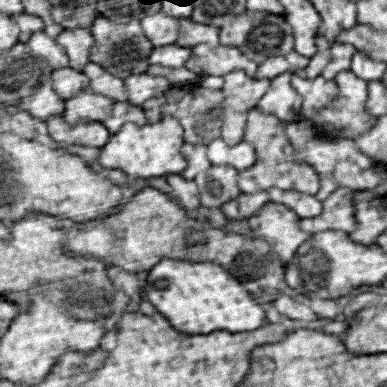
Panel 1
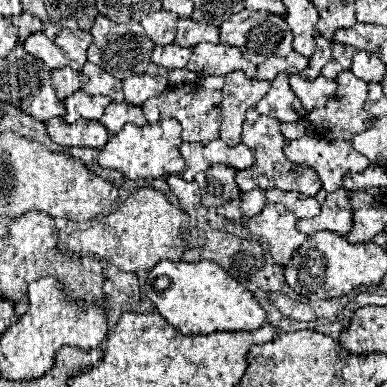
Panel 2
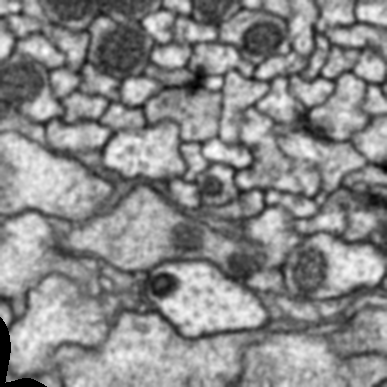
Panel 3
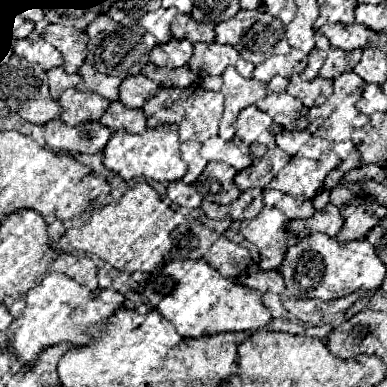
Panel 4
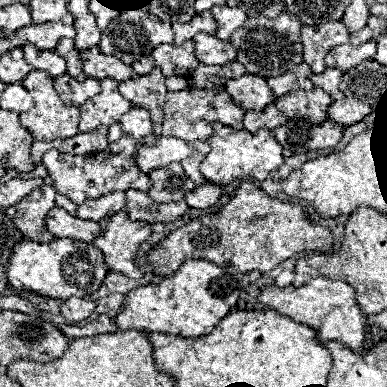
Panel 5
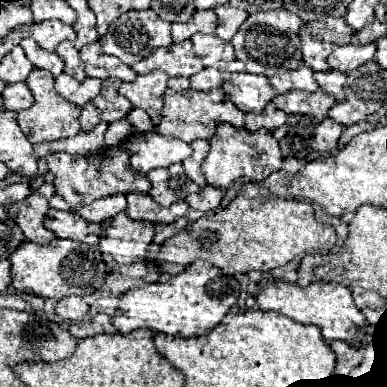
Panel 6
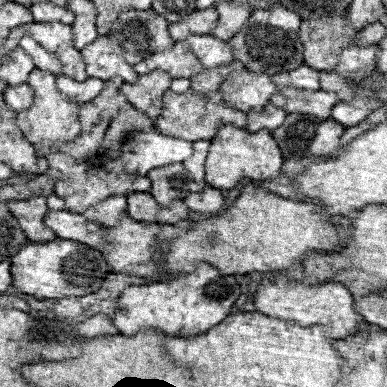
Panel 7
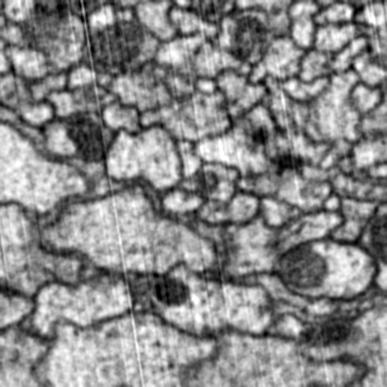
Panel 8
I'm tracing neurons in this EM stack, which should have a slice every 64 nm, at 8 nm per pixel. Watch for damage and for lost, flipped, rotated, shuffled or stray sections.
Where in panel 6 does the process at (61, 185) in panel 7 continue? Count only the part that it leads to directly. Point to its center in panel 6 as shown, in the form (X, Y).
(79, 180)

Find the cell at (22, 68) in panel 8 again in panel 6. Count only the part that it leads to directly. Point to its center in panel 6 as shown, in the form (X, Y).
(344, 59)

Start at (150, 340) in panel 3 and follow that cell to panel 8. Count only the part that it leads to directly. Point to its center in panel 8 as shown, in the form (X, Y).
(137, 351)

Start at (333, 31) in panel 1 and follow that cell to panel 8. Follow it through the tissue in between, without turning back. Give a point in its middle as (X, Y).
(340, 14)

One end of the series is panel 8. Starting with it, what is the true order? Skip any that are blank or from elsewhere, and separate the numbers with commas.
8, 7, 6, 5, 4, 3, 2, 1

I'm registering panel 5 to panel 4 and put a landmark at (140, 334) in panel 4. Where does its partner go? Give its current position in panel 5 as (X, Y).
(246, 334)

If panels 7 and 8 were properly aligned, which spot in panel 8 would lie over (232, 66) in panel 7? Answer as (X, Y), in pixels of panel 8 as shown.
(154, 66)

